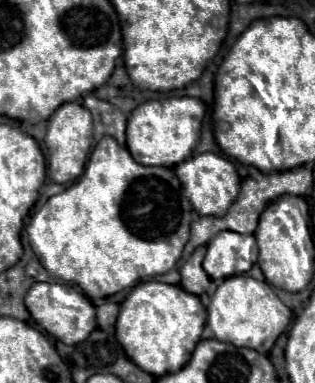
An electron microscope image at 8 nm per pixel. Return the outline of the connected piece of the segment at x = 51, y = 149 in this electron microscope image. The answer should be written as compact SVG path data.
M66 102L62 104L48 120L48 132L46 132L46 146L48 146L48 172L50 178L58 184L66 184L76 180L84 166L86 166L86 150L90 154L92 148L92 116L90 112L80 106L78 102Z

